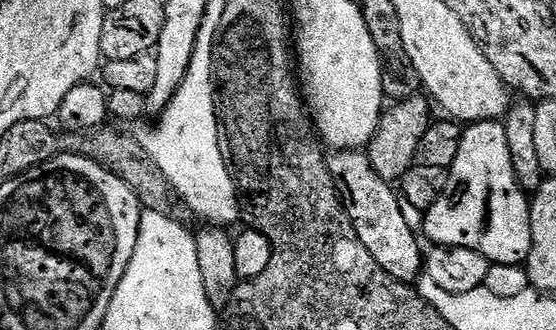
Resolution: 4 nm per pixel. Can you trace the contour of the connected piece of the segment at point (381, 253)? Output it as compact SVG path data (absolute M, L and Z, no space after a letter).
M362 150L331 151L326 165L336 182L336 190L342 194L342 203L352 226L360 242L364 242L364 250L368 250L392 278L403 282L417 281L424 272L424 248L418 245L418 236L406 217L407 209L399 193L390 189L393 188L391 181L380 178L380 174L372 170L370 157Z

